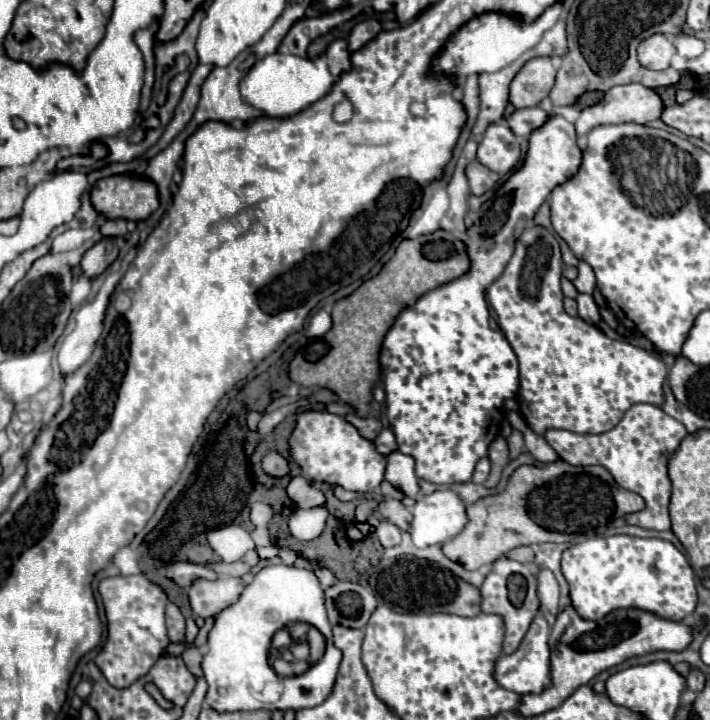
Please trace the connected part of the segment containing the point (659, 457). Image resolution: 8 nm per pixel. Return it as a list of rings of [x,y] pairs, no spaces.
[[[634,404],[622,420],[604,434],[576,434],[570,430],[558,430],[550,428],[544,432],[546,442],[556,450],[556,454],[570,462],[572,466],[588,466],[588,464],[600,464],[618,482],[618,486],[636,492],[644,498],[646,508],[634,514],[626,514],[624,522],[632,526],[640,526],[646,530],[668,530],[670,518],[668,518],[668,502],[670,502],[670,478],[666,472],[668,456],[676,452],[678,444],[686,436],[686,428],[670,418],[662,408],[652,404]]]

